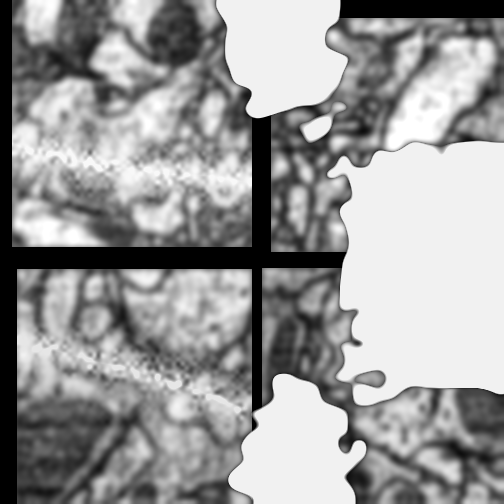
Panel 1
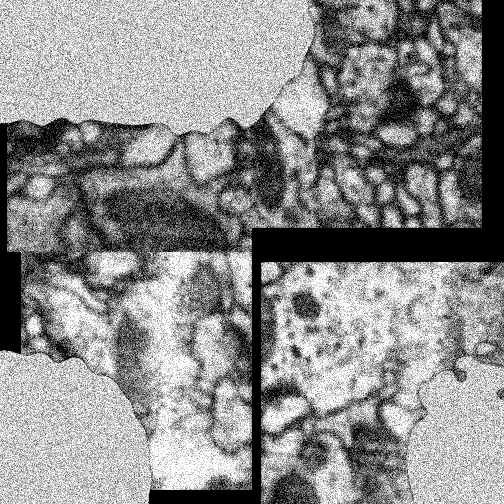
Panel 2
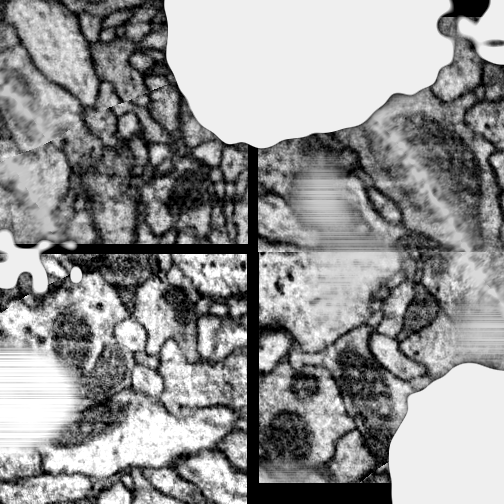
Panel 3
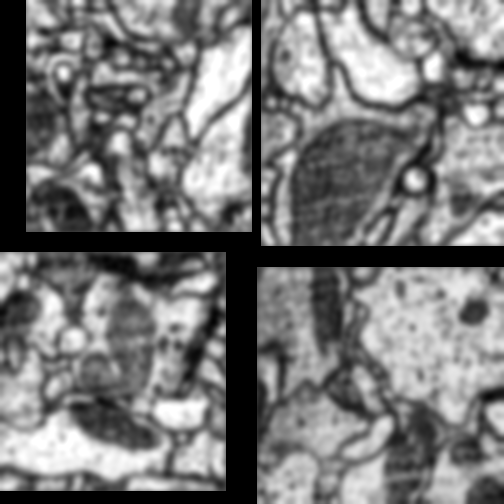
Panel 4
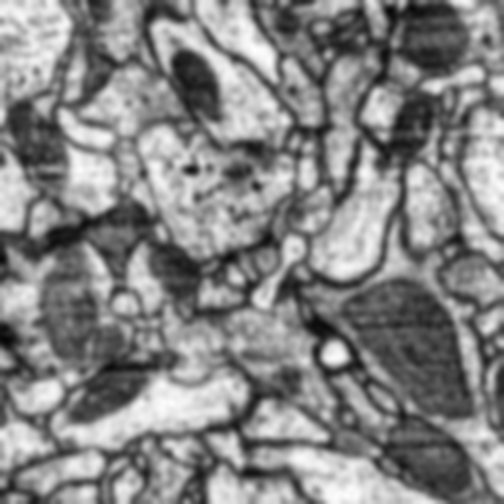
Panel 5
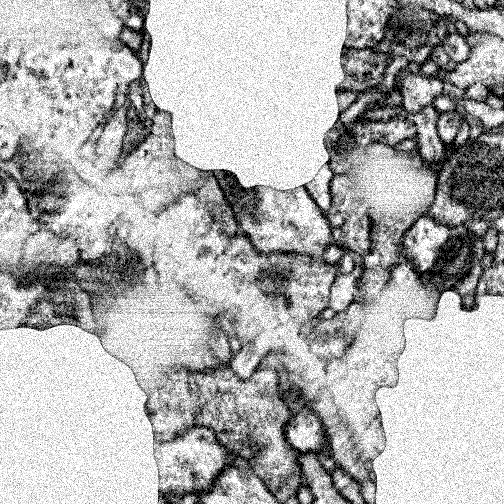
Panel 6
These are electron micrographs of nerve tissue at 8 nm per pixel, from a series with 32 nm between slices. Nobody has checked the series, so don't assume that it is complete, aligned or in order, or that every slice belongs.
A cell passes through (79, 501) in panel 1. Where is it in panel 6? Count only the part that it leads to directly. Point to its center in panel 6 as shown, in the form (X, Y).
(346, 487)

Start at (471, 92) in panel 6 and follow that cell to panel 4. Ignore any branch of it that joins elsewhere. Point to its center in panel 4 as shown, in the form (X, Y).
(34, 40)

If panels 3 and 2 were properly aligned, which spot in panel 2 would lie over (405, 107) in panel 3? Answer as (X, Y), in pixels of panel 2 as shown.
(162, 181)

